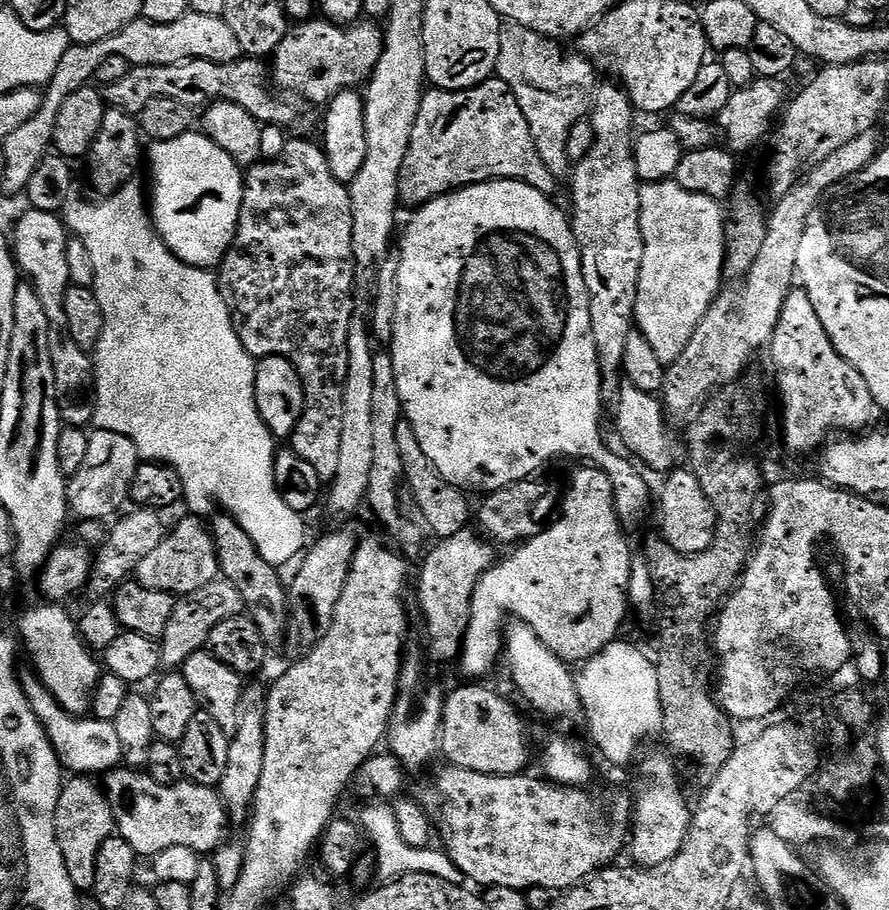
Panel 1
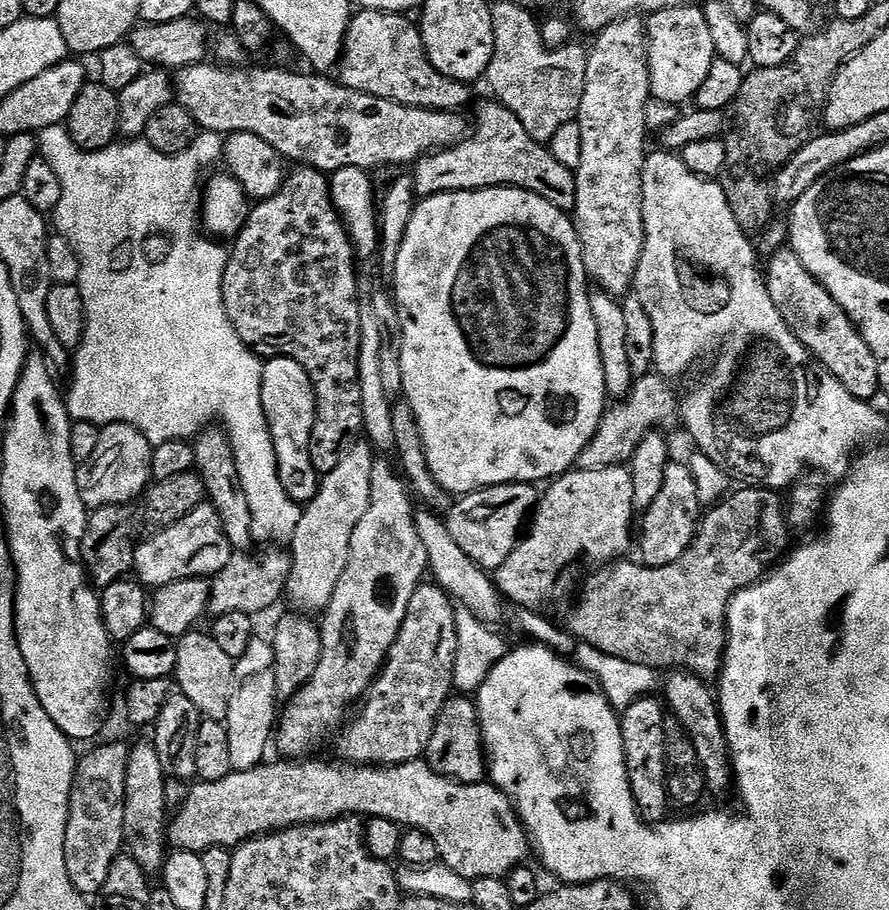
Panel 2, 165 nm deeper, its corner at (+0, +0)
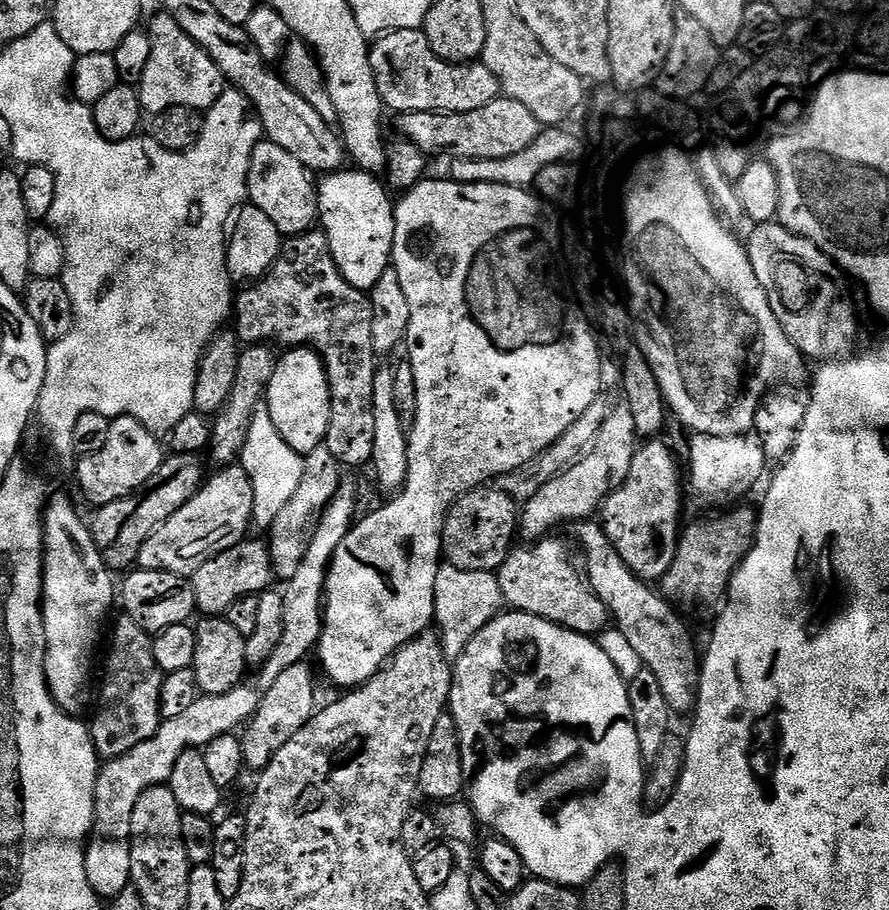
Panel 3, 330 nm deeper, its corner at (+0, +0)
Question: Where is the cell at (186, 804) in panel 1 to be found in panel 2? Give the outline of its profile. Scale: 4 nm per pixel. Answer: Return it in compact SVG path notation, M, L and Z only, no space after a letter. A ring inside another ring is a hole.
M424 758L387 766L358 765L351 762L327 764L324 760L316 759L284 762L288 764L265 762L256 768L234 770L218 782L193 783L189 787L186 802L179 805L171 817L168 825L169 845L178 852L201 854L207 848L232 850L257 836L282 828L363 814L368 818L390 818L405 829L426 830L426 834L430 834L430 838L434 838L434 843L438 845L439 863L470 881L491 876L507 877L513 868L527 861L524 859L528 852L530 856L530 837L516 812L516 805L501 788L491 782L460 784L457 780L438 774Z

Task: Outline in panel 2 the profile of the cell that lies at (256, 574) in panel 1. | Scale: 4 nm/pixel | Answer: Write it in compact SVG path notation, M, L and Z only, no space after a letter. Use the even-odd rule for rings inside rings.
M220 426L203 428L191 441L191 446L194 450L194 462L196 463L194 471L202 478L207 503L212 504L218 518L222 518L222 530L226 530L226 538L232 544L233 549L251 549L254 533L250 502L246 502L246 490L242 490L242 482L228 433Z

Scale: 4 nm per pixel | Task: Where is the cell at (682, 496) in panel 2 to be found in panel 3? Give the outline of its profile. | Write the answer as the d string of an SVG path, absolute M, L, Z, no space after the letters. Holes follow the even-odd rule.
M652 438L637 447L626 482L615 488L602 505L602 527L608 541L628 569L645 582L663 581L682 535L680 507L684 504L684 492L680 489L680 472L662 441Z

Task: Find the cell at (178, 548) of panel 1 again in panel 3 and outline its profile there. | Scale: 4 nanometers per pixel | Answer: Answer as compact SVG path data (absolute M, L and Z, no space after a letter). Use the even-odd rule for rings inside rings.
M233 466L213 471L182 510L170 514L162 526L146 538L140 551L139 567L146 570L173 572L188 578L210 558L230 550L249 535L254 510L254 490L243 467Z

